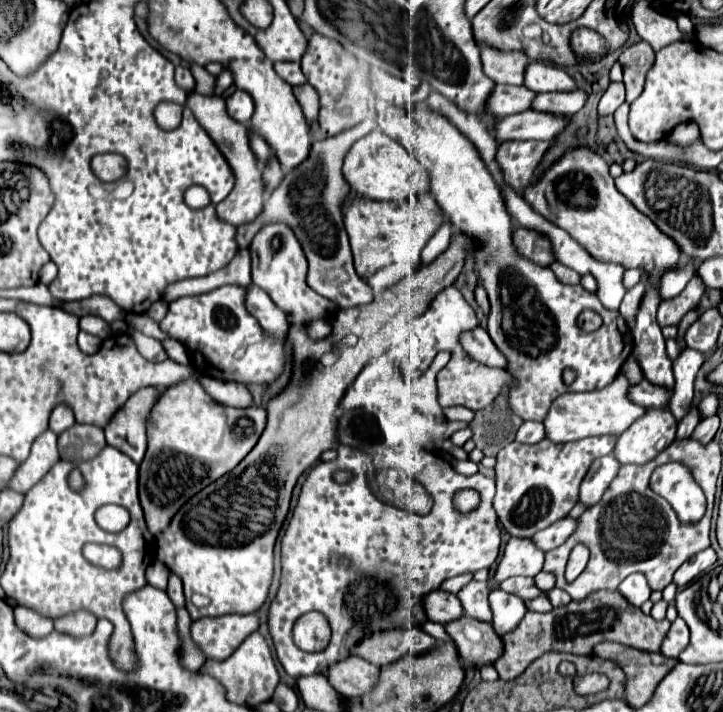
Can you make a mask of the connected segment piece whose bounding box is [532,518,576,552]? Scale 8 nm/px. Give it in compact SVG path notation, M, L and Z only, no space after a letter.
M562 518L556 524L540 530L536 536L532 536L532 542L542 552L548 552L548 550L554 550L556 546L560 546L574 530L576 530L576 520L574 518Z

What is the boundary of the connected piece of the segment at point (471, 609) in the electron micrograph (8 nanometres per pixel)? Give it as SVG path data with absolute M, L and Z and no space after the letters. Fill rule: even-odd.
M472 580L470 584L466 584L458 592L458 598L464 606L464 616L476 618L482 622L492 622L492 610L488 604L488 594L490 594L490 588L486 582Z

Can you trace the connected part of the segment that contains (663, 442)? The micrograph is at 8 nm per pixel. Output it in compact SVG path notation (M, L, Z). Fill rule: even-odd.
M648 408L646 416L620 434L614 456L620 464L646 464L648 460L654 460L660 450L668 448L674 438L676 420L670 410Z

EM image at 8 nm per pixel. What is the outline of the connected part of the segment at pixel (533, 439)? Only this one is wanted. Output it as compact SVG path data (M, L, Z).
M524 422L516 434L516 440L524 442L524 444L536 444L542 438L544 438L544 424L542 422Z

